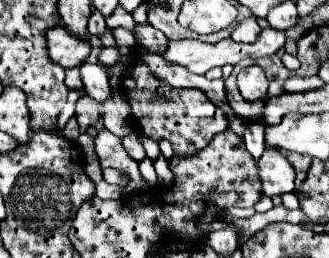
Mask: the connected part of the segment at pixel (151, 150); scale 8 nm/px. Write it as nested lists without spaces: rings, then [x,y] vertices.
[[[134,129],[134,133],[138,135],[138,139],[142,141],[142,145],[144,145],[144,149],[146,149],[146,155],[152,159],[152,161],[156,161],[162,153],[160,153],[160,147],[158,147],[158,143],[156,141],[152,141],[152,139],[148,139],[148,137],[144,137],[144,135],[140,135],[140,131],[136,131]]]

